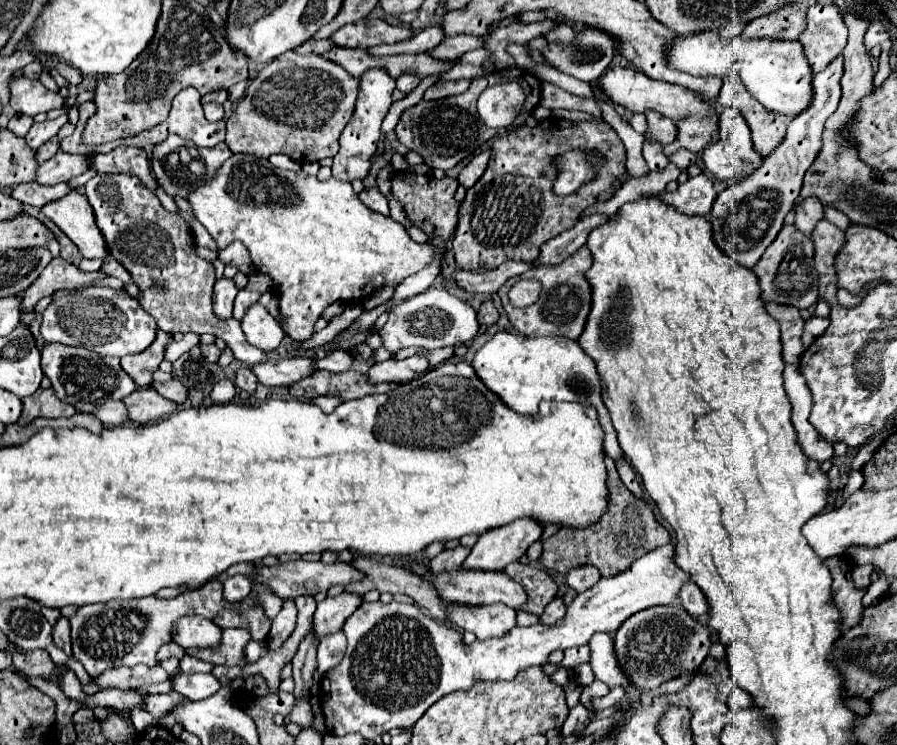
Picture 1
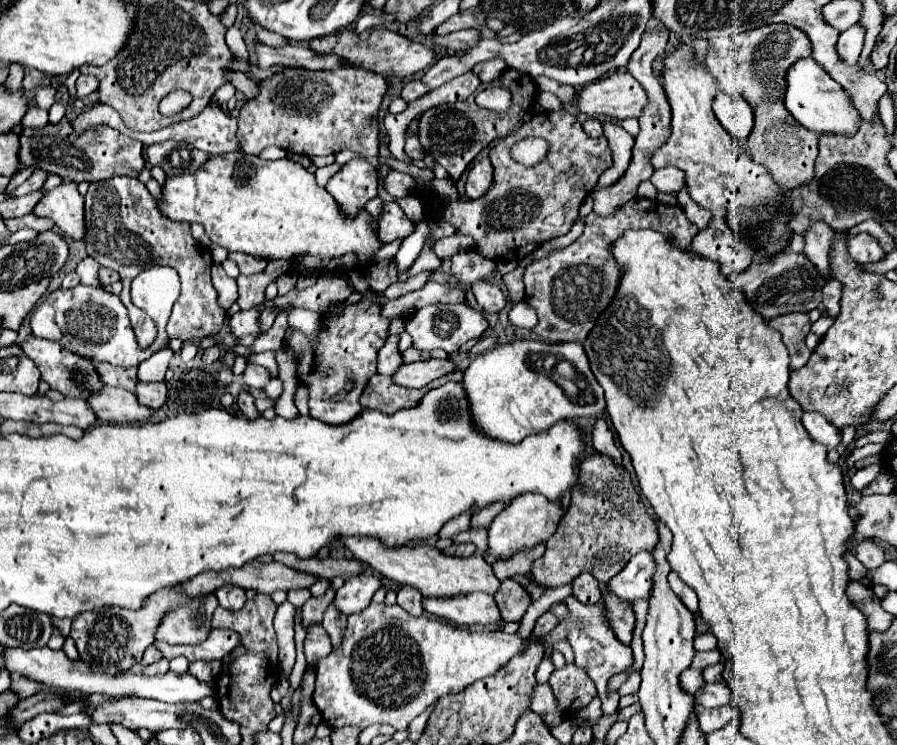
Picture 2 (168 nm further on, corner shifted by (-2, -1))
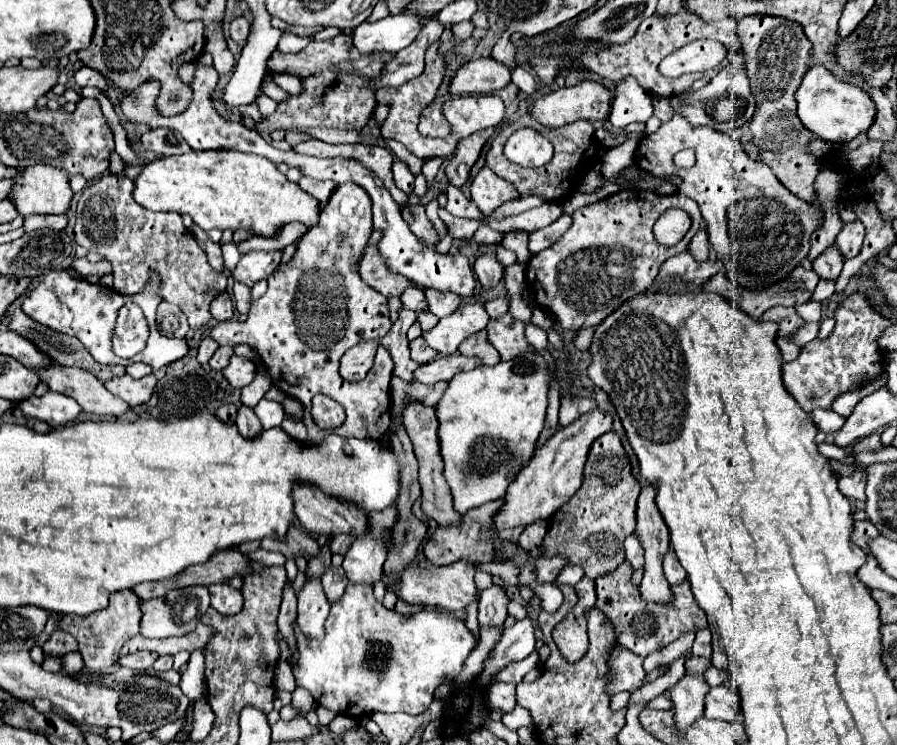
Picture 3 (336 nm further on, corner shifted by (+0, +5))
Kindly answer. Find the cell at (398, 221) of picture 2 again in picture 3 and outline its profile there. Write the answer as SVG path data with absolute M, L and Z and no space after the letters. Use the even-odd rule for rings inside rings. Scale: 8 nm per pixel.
M415 205L415 217L413 217L413 207L405 207L405 209L403 209L403 219L407 221L409 229L411 229L419 239L423 239L425 243L429 243L429 245L433 245L433 247L439 243L437 231L435 231L433 223L429 221L429 217L425 215L425 207L423 207L423 205Z

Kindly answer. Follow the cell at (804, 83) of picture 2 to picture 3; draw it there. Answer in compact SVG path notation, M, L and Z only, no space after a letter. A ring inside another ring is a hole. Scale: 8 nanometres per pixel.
M819 63L805 73L797 89L797 103L797 115L801 123L813 135L819 135L829 143L847 143L855 139L859 133L867 133L871 121L875 121L875 101L871 101L871 95L859 89L857 85L837 79L827 67Z

